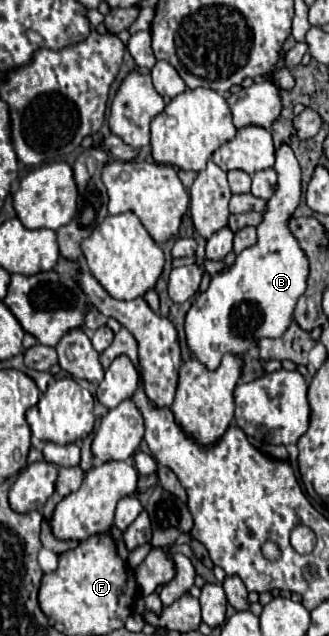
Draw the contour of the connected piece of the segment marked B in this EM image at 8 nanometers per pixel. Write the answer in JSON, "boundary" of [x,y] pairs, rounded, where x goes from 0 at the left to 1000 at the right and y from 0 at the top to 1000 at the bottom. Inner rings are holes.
{"boundary":[[[854,228],[836,247],[830,266],[848,275],[848,285],[836,307],[812,319],[805,344],[781,357],[781,385],[745,392],[720,401],[714,417],[641,439],[635,454],[593,470],[562,502],[574,549],[587,561],[635,580],[653,580],[672,571],[672,558],[684,558],[684,552],[745,557],[754,541],[739,530],[781,524],[812,524],[812,531],[854,530],[891,502],[909,464],[921,464],[933,451],[933,404],[872,360],[872,347],[915,313],[915,266],[872,228]]]}

